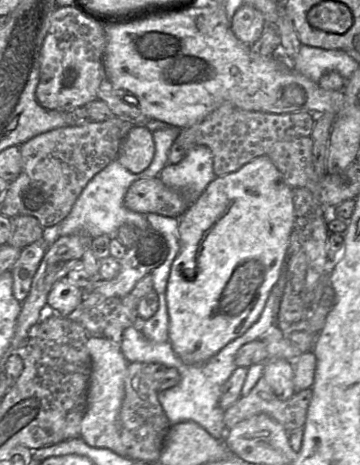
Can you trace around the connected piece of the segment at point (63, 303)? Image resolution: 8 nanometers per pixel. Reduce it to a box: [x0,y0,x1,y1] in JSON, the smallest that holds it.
[47,277,83,316]

